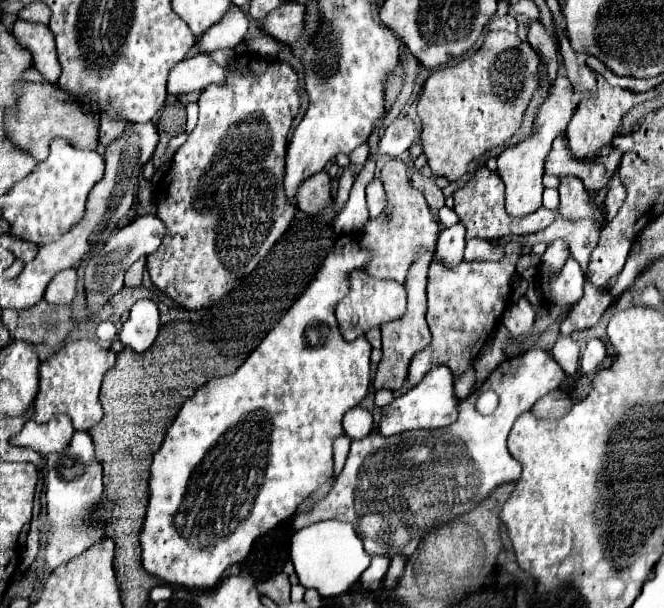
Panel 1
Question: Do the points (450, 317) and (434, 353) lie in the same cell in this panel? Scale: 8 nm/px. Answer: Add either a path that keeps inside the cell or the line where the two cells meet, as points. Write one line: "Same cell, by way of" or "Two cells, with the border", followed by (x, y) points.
Same cell, by way of (440, 335)

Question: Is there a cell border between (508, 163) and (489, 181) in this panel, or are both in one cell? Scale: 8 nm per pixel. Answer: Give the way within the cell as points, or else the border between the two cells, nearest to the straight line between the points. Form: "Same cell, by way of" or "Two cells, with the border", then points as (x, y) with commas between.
Two cells, with the border (498, 173), (506, 188), (504, 193), (505, 208), (511, 216), (526, 216), (542, 207)

